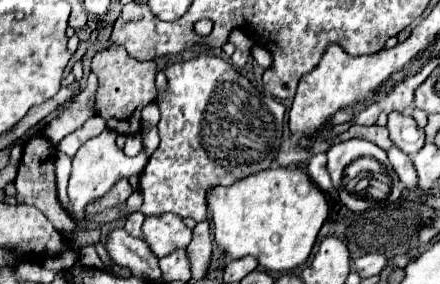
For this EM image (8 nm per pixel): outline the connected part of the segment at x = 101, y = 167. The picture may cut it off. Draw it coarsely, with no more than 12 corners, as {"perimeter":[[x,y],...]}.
{"perimeter":[[104,130],[72,156],[68,196],[78,218],[118,180],[140,174]]}

